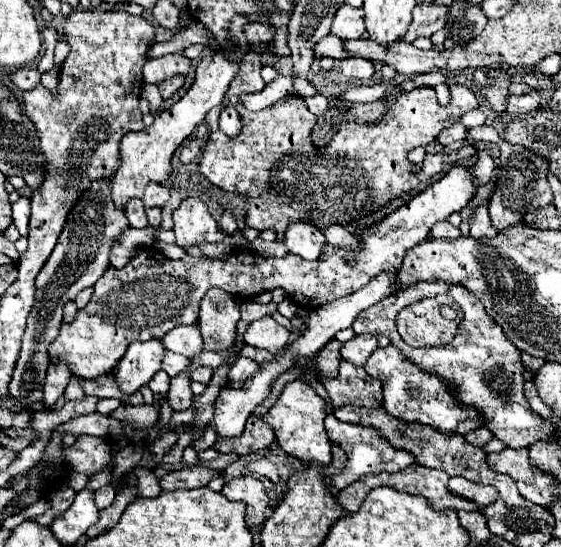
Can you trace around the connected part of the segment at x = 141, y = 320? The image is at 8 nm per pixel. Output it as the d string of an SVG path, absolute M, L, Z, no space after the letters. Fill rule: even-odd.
M454 166L442 180L438 180L428 190L414 196L408 204L404 204L402 208L398 208L396 212L386 216L380 224L368 228L366 234L362 234L364 248L360 252L348 252L348 250L340 250L340 248L334 248L328 244L324 250L324 258L314 260L314 262L308 262L308 260L294 256L294 254L288 254L286 258L264 258L264 256L254 254L252 250L236 250L222 260L194 258L190 254L186 254L182 260L170 260L170 258L162 256L162 252L156 250L154 246L144 248L124 268L120 268L120 270L108 268L104 272L104 276L94 286L94 296L88 302L88 306L78 310L78 316L72 324L62 324L60 336L50 344L48 352L50 352L50 356L64 358L74 374L78 374L82 378L98 378L100 374L108 374L114 370L116 362L120 362L120 358L126 354L126 348L134 340L162 338L174 326L194 324L198 320L200 300L214 286L220 286L226 292L240 296L240 298L256 296L260 292L268 292L274 288L284 288L286 294L290 296L290 300L294 300L298 306L302 306L306 310L314 310L322 304L332 302L332 298L342 298L342 296L348 296L348 294L360 290L372 278L376 278L376 274L380 274L382 270L398 270L402 266L404 254L414 244L420 244L422 240L426 240L432 224L438 220L446 220L454 212L460 212L470 202L474 192L476 192L476 184L472 178L472 170L462 168L462 166ZM348 256L356 258L354 266L348 266Z

